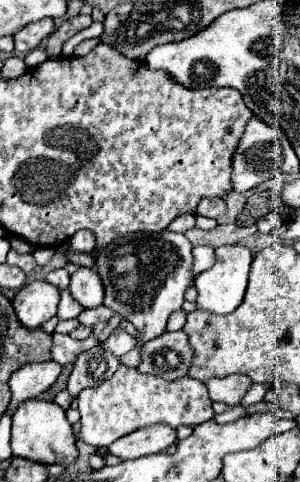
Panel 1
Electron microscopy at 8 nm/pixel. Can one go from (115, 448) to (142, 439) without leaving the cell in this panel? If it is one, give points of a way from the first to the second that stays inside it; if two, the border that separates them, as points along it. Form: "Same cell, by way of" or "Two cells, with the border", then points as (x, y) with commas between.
Same cell, by way of (129, 448)

